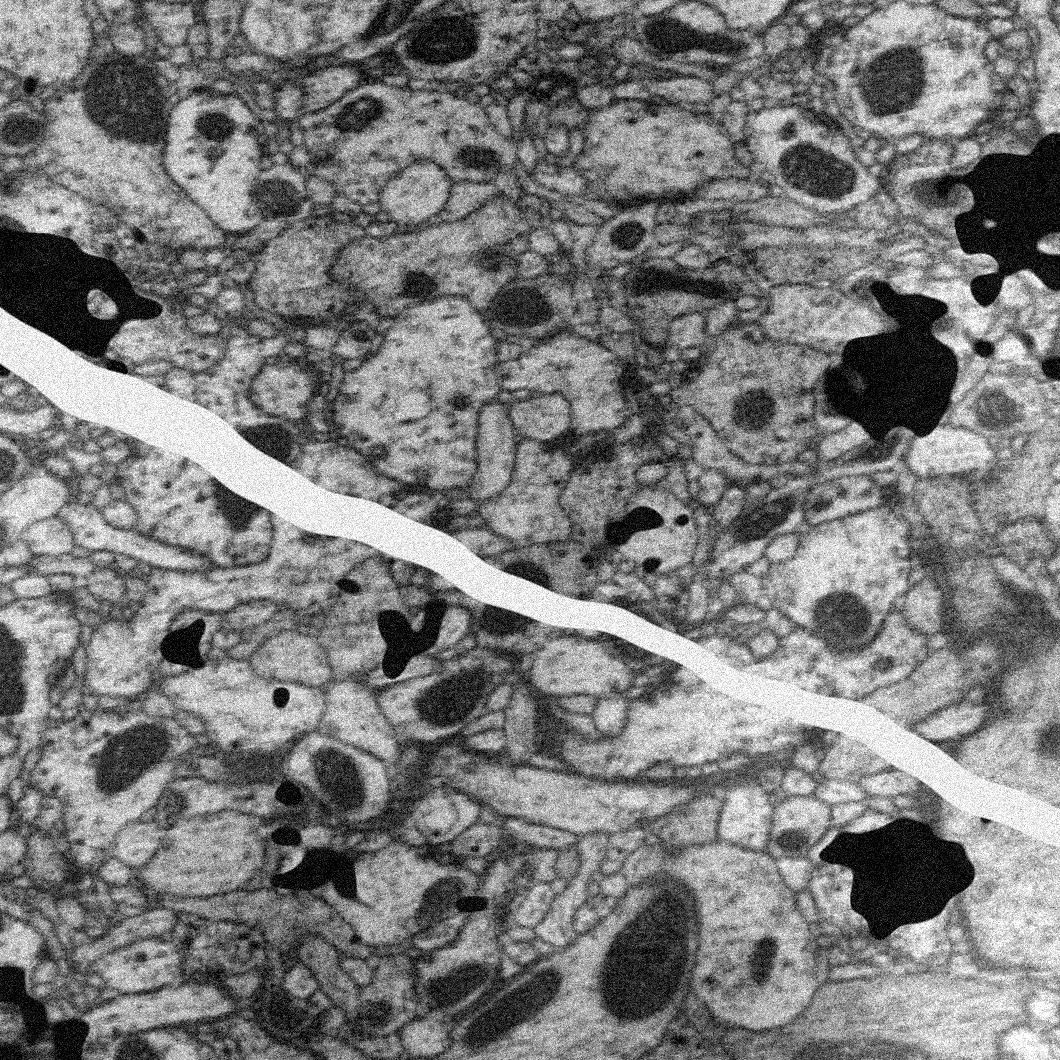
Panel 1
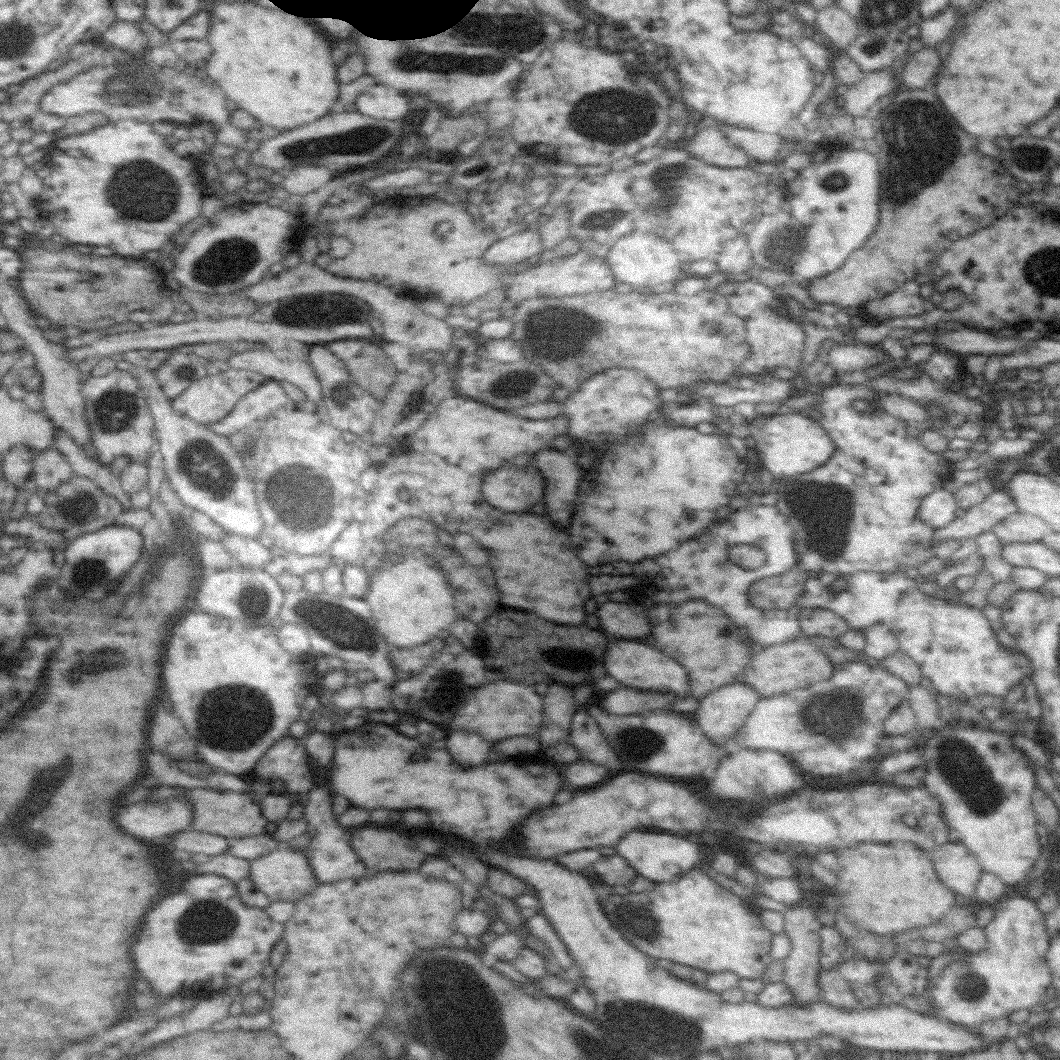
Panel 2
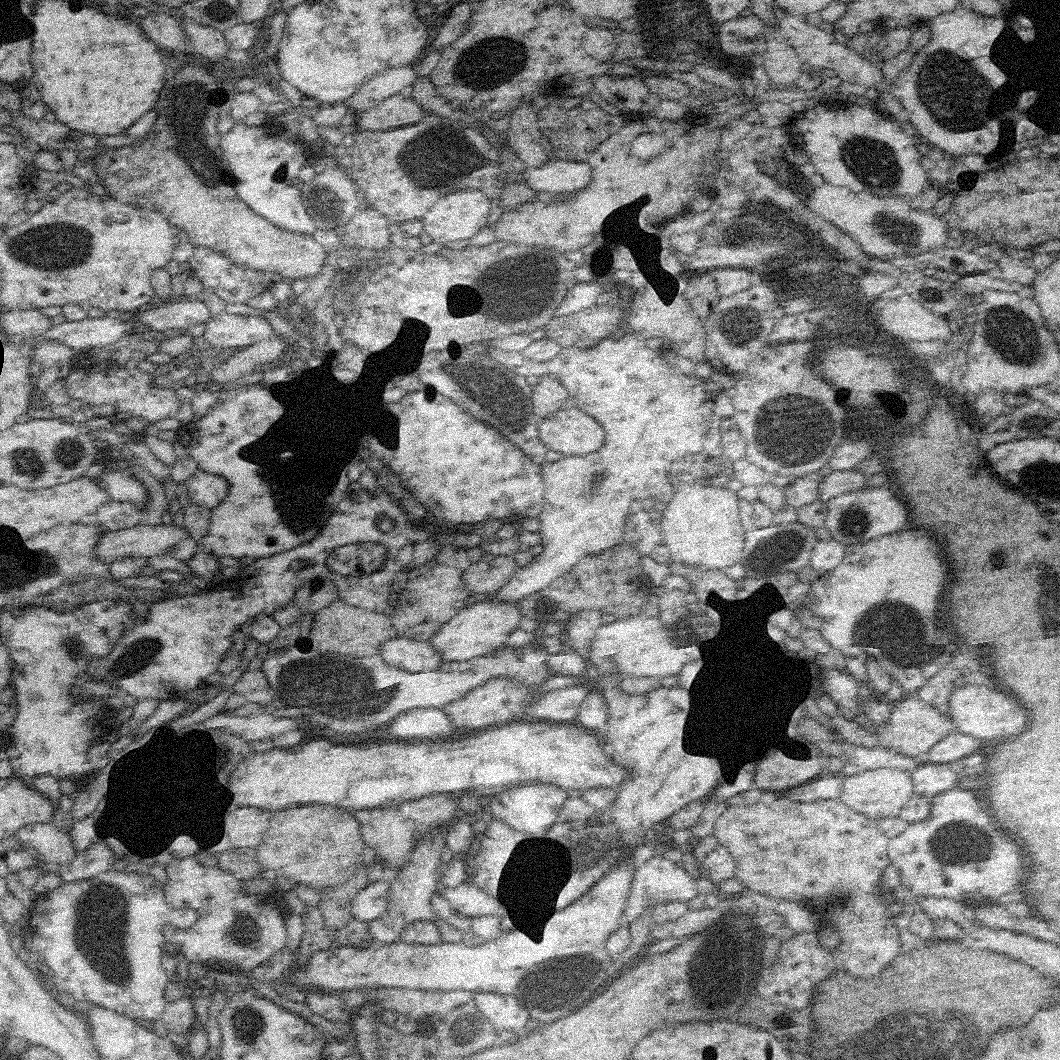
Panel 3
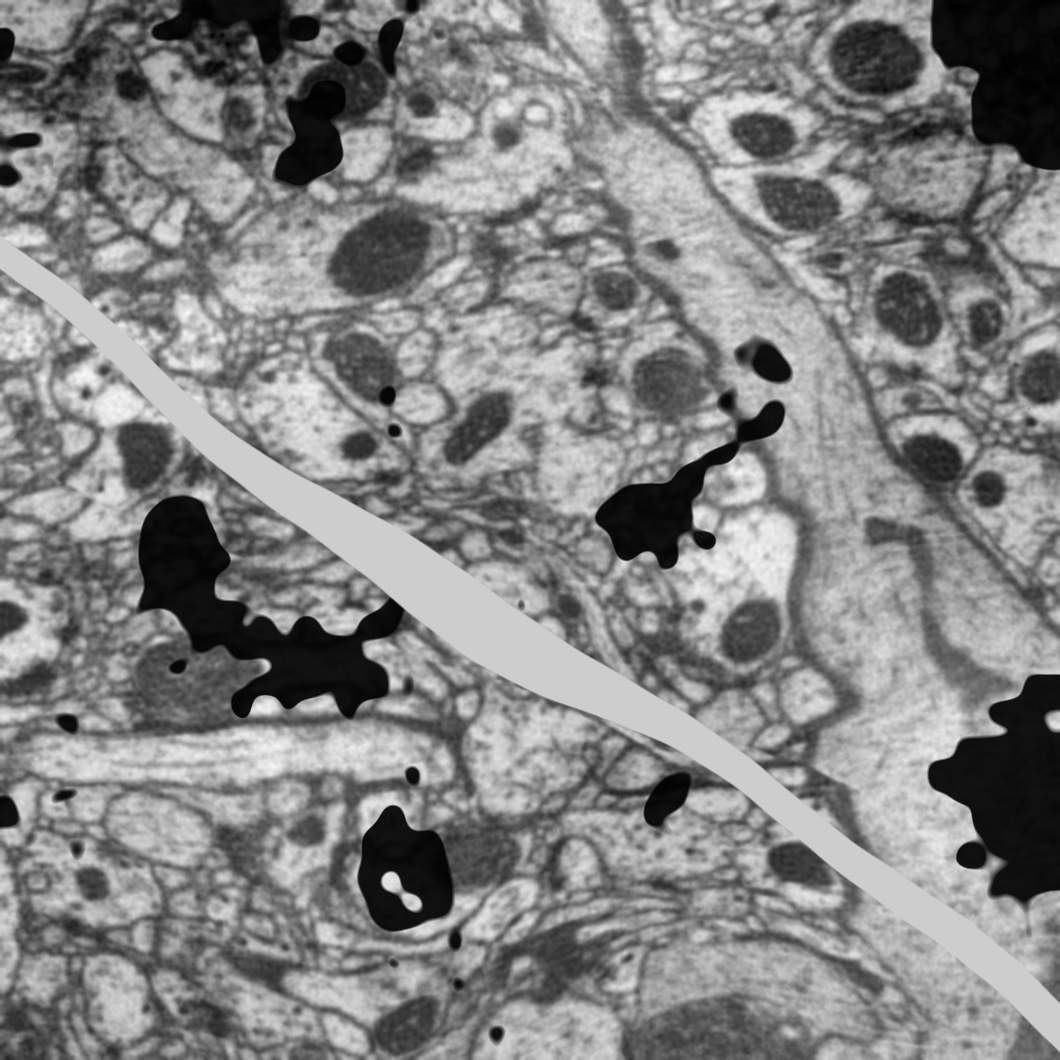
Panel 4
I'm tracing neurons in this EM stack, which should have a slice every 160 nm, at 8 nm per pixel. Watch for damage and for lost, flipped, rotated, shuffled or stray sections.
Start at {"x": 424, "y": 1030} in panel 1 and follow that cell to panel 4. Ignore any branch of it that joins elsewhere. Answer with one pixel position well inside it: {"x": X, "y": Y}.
{"x": 343, "y": 1033}

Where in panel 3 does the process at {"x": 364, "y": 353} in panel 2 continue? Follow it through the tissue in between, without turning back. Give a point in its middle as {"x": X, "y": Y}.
{"x": 702, "y": 295}

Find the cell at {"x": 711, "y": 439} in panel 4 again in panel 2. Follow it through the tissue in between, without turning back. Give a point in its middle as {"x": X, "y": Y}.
{"x": 247, "y": 554}

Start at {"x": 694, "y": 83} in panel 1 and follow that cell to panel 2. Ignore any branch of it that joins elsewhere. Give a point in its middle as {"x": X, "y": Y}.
{"x": 397, "y": 180}

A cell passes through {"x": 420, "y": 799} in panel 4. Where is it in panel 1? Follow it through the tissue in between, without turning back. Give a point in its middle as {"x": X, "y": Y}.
{"x": 442, "y": 815}

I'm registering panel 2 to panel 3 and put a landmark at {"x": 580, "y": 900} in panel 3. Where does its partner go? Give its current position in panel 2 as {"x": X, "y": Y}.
{"x": 622, "y": 953}

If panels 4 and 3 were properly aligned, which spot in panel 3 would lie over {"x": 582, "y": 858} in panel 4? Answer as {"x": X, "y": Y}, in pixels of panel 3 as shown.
{"x": 731, "y": 859}

